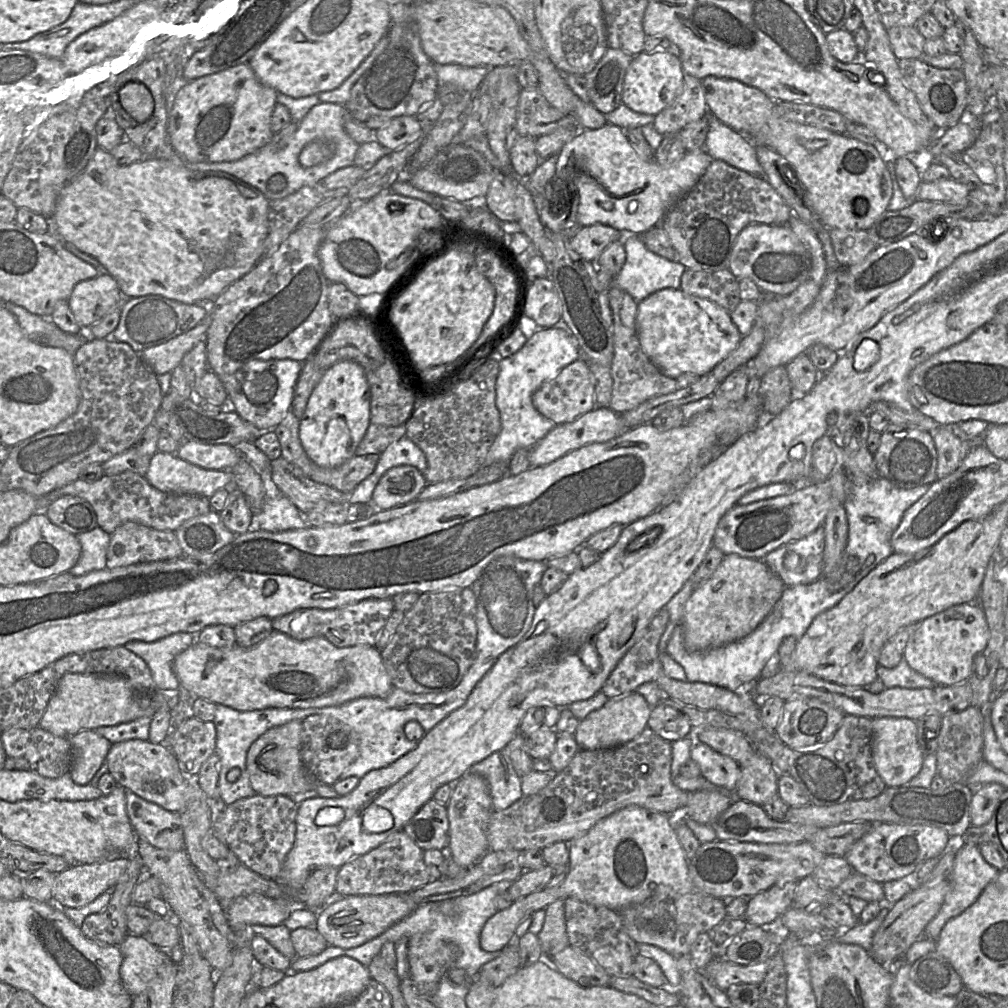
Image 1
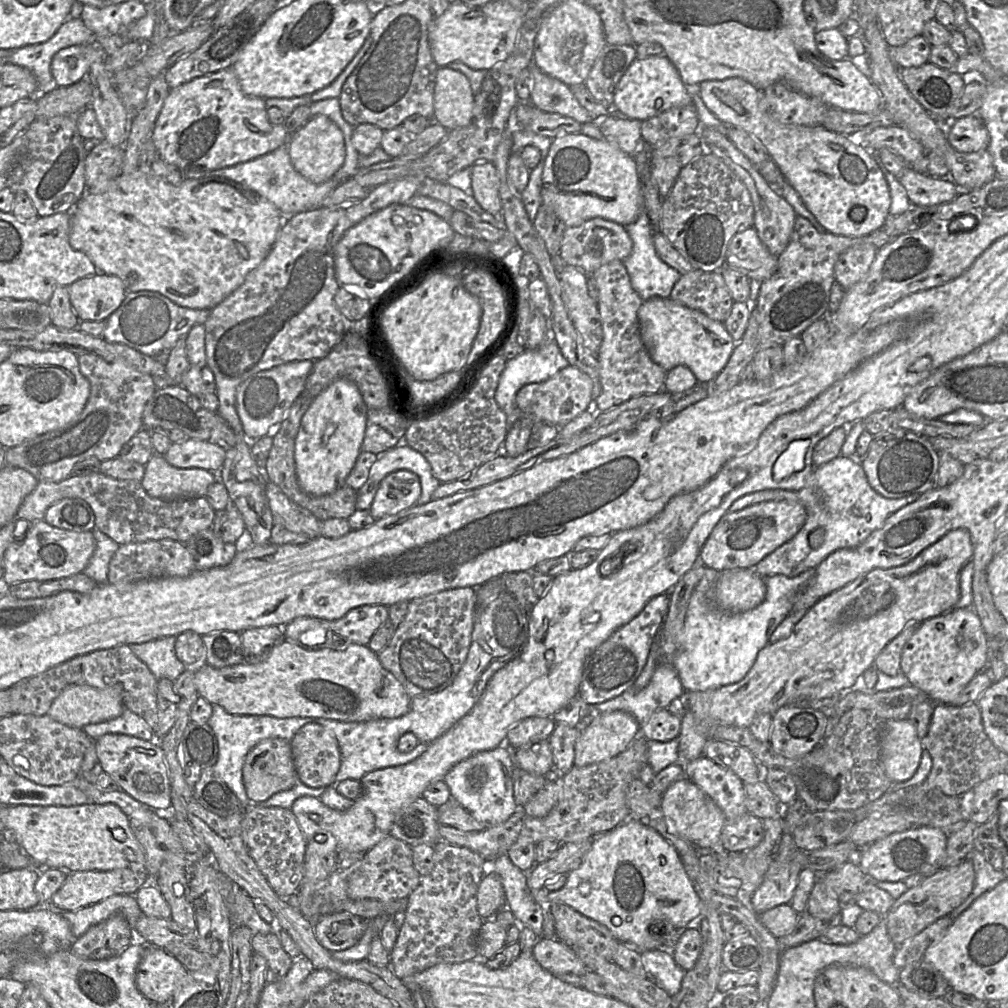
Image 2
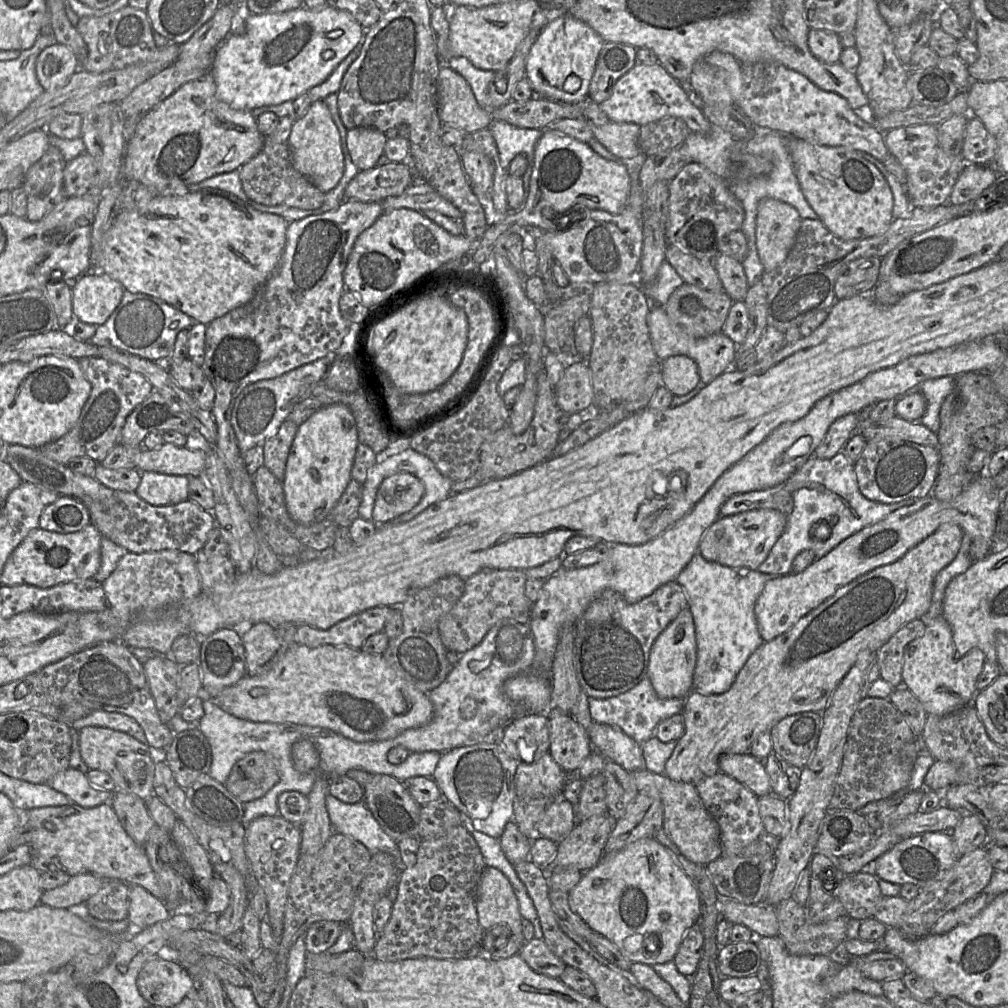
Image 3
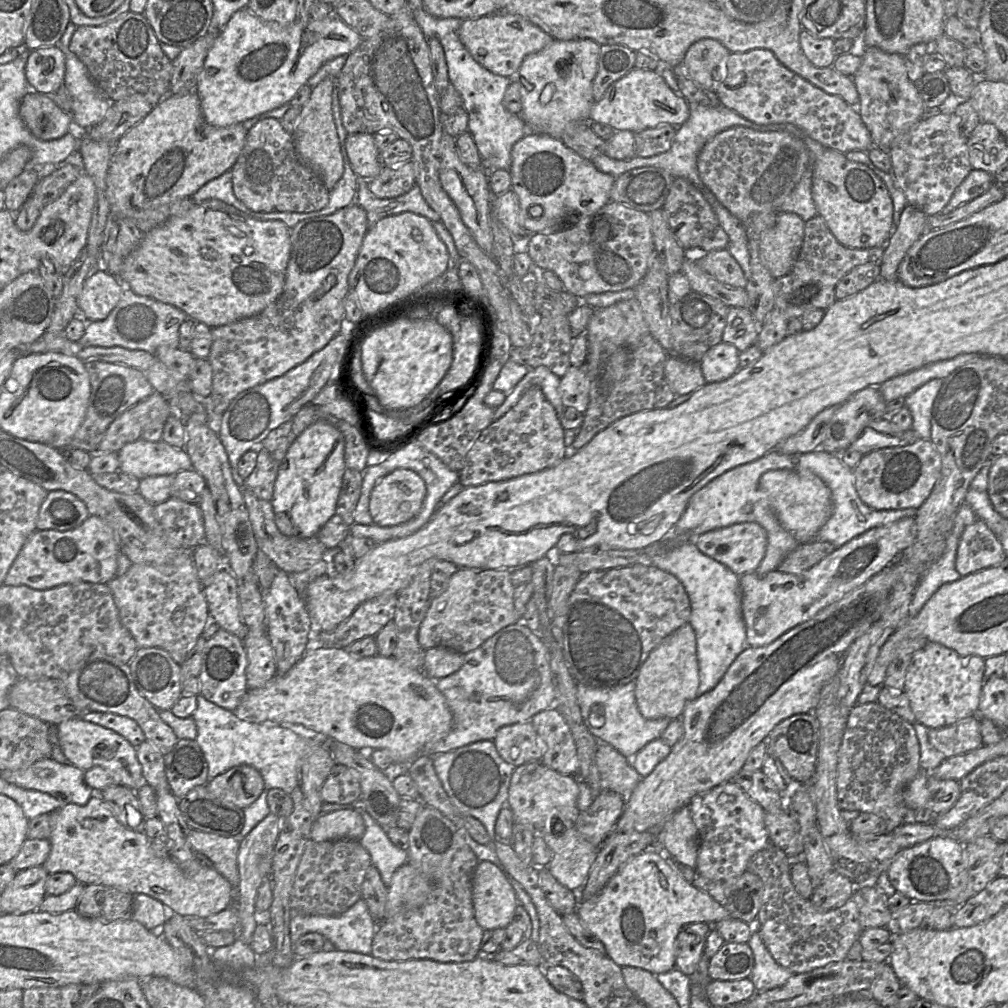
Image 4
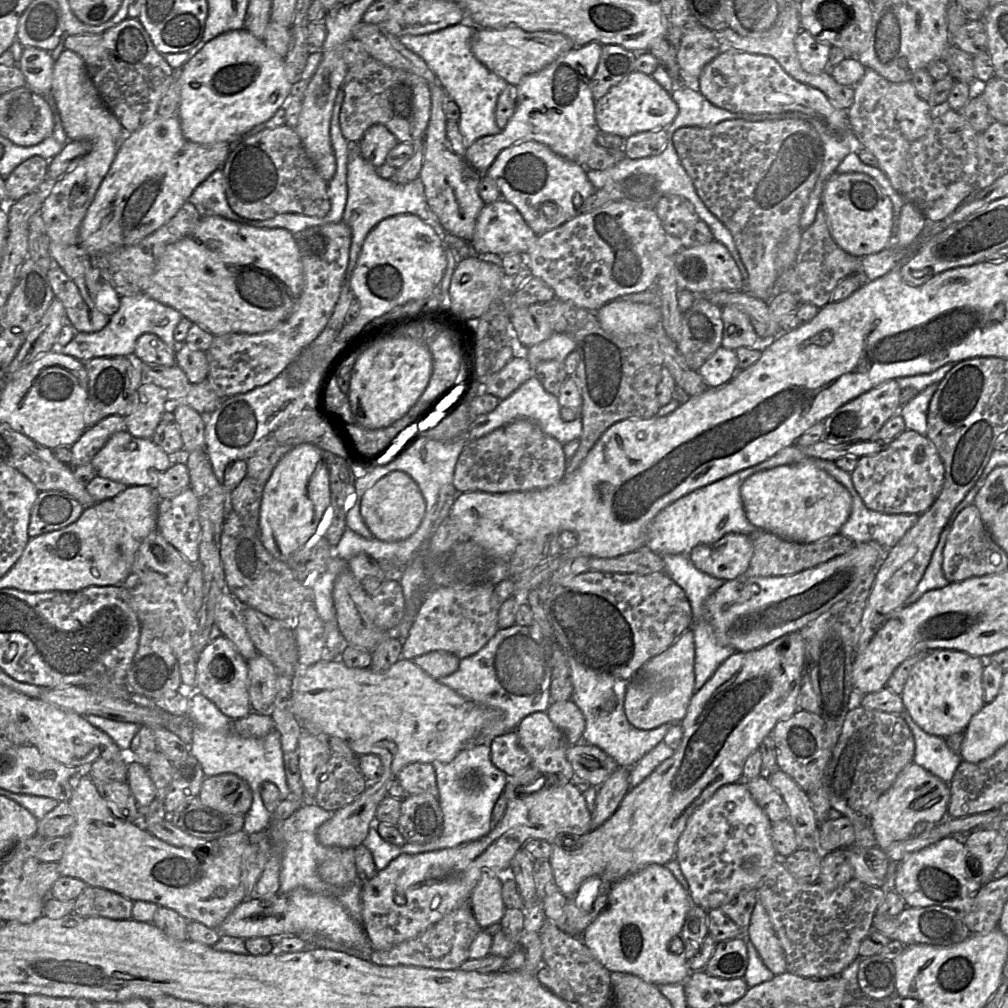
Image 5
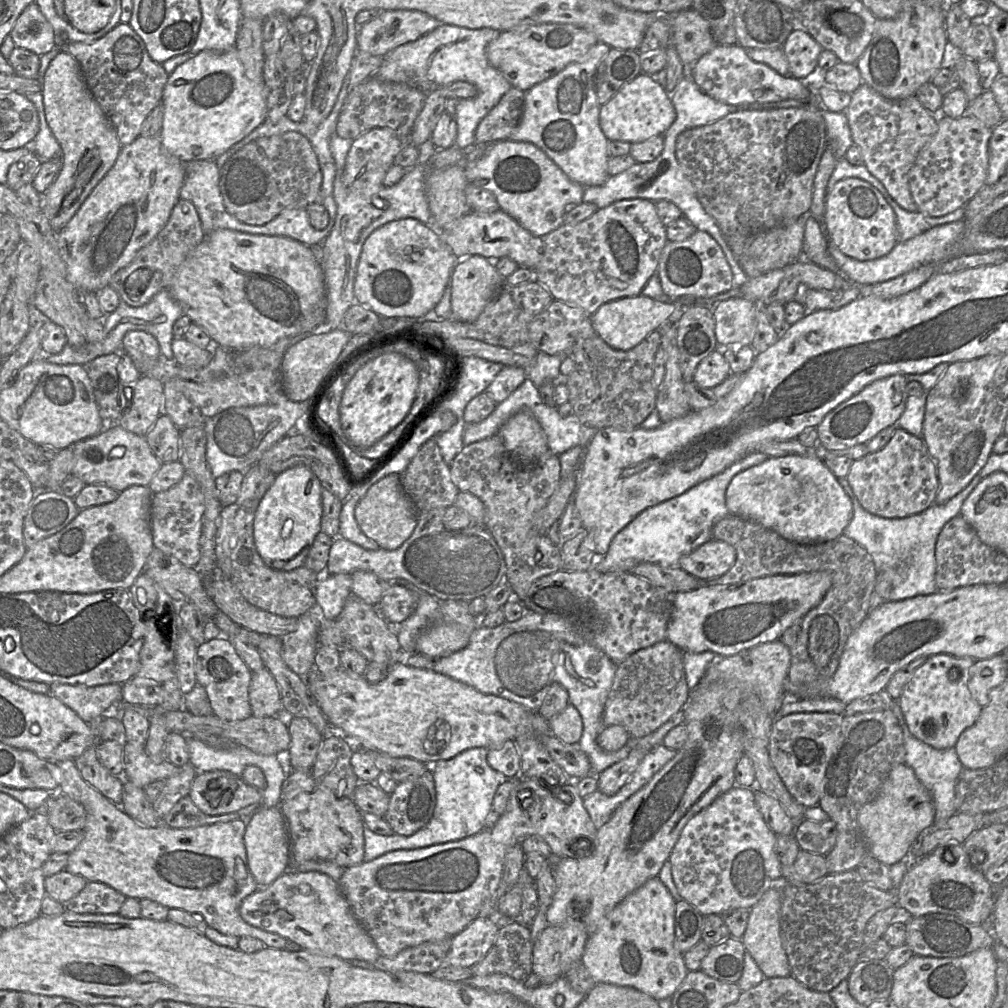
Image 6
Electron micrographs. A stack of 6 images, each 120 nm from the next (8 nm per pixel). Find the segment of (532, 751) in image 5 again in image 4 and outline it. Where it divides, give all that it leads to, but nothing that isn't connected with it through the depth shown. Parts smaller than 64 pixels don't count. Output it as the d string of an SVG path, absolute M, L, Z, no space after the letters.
M555 707L535 714L530 722L544 745L541 762L565 775L579 773L579 759L571 730Z

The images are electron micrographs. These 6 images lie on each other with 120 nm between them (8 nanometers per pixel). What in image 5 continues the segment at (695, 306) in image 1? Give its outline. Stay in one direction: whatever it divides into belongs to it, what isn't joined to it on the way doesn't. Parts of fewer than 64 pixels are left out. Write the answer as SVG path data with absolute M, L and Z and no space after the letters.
M720 346L699 368L698 373L708 388L719 388L728 383L738 371L734 350Z

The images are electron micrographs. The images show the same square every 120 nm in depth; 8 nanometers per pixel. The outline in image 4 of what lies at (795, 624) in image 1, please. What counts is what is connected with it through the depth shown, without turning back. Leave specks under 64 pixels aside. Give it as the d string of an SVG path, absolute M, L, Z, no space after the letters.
M670 534L658 545L672 546L665 550L664 554L649 557L649 563L674 575L683 584L690 599L690 624L696 634L699 663L700 684L698 694L703 695L715 688L739 654L750 647L741 609L740 576L723 564L701 553L694 541L687 539L685 536Z

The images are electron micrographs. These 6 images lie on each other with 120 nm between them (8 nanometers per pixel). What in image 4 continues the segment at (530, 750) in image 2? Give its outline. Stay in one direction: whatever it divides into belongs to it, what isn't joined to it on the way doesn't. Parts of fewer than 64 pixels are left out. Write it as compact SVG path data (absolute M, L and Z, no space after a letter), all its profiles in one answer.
M530 761L515 767L508 789L507 806L513 812L515 824L530 825L535 835L541 835L553 832L552 824L558 820L565 828L575 827L580 814L578 795L579 787L574 776L561 774L541 761Z

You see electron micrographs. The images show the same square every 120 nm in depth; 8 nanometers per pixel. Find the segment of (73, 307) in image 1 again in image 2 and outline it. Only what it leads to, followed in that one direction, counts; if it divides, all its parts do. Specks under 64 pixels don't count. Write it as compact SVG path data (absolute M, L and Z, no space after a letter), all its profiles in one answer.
M97 274L68 286L70 303L80 321L104 321L119 308L126 296L125 286L115 275Z

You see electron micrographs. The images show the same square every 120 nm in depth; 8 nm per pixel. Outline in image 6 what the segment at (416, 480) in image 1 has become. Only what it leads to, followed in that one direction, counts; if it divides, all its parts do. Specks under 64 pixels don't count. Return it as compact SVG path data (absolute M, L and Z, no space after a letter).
M390 474L373 484L356 505L354 515L361 531L385 550L399 548L418 522L418 512L402 487L399 474Z

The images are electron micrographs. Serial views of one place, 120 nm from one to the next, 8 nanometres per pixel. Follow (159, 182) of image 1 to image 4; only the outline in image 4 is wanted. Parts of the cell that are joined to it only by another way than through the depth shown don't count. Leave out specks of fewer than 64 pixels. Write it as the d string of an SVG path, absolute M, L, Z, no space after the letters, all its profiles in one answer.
M209 199L199 205L196 204L184 215L172 217L162 225L149 231L138 247L124 260L119 280L135 294L173 305L184 311L188 319L192 319L196 323L204 323L212 329L243 318L255 316L272 304L283 292L290 253L290 229L284 222L280 220L261 221L254 219L220 200Z

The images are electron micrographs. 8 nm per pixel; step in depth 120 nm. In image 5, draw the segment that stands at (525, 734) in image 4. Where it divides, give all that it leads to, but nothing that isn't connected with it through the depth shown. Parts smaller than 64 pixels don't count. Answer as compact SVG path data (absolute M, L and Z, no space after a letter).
M516 731L496 736L490 743L492 763L508 777L530 766L531 759L520 745Z

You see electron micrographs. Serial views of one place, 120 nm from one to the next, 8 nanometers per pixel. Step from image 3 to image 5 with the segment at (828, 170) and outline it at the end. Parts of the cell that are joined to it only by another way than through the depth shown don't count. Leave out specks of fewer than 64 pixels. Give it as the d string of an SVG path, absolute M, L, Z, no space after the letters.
M834 173L824 186L821 207L832 238L848 254L862 258L877 254L892 244L893 204L870 176Z

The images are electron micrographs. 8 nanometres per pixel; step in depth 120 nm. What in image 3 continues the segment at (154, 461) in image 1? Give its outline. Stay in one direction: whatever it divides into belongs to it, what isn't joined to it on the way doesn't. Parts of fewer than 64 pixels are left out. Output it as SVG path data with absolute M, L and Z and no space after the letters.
M144 471L136 494L154 506L175 504L188 499L188 481L185 475Z

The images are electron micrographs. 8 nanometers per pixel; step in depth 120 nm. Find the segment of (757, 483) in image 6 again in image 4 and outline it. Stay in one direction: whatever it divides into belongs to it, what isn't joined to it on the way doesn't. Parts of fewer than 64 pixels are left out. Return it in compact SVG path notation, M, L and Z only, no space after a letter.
M786 469L771 470L761 475L759 487L767 494L780 524L800 544L812 541L832 513L831 491L826 483L816 475Z

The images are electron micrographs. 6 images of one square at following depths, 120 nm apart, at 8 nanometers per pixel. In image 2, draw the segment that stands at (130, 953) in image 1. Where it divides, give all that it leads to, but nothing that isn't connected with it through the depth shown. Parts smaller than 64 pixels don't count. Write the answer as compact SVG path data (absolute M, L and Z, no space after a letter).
M148 946L137 966L135 982L141 994L151 1002L167 1003L185 984L187 973L165 949Z

